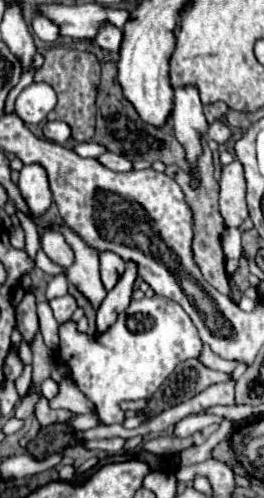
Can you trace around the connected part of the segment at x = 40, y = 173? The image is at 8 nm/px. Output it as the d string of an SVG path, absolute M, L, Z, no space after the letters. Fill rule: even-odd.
M27 164L21 168L19 172L19 190L23 194L23 198L27 200L31 214L35 218L43 216L45 210L51 206L53 196L49 190L49 182L47 182L47 172L45 168L41 168L41 164Z

